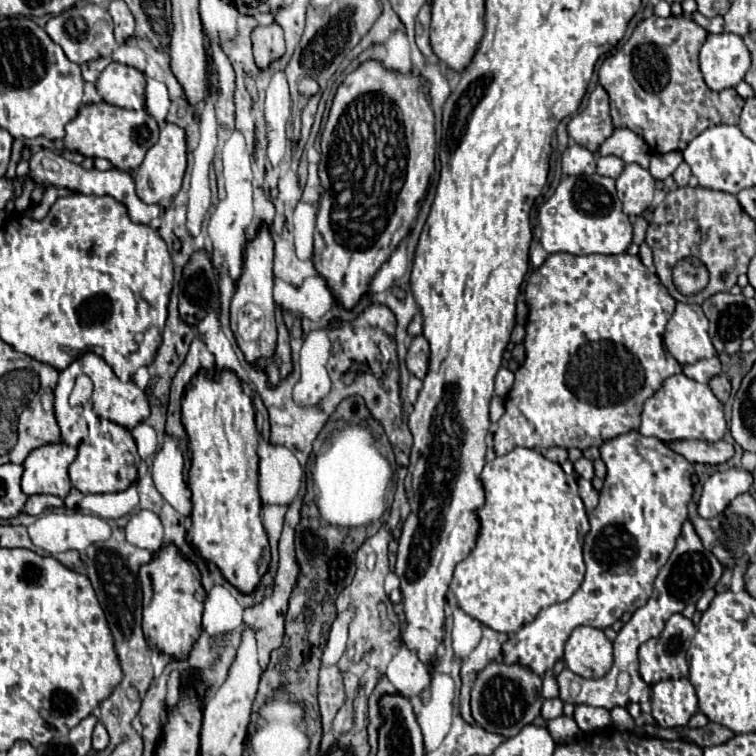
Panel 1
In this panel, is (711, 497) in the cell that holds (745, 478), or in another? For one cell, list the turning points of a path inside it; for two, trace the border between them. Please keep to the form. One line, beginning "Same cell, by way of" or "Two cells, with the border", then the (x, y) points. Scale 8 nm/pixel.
Same cell, by way of (728, 487)

